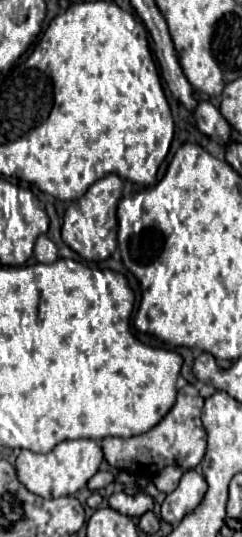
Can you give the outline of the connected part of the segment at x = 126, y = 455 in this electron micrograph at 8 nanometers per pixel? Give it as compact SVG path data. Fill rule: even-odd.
M185 384L177 392L177 400L173 408L149 432L131 436L131 438L103 438L101 448L103 448L105 460L115 470L125 470L145 478L153 478L157 470L169 464L177 464L183 470L195 468L203 460L205 448L207 448L207 432L201 424L201 410L203 410L203 398L199 390L193 384Z

